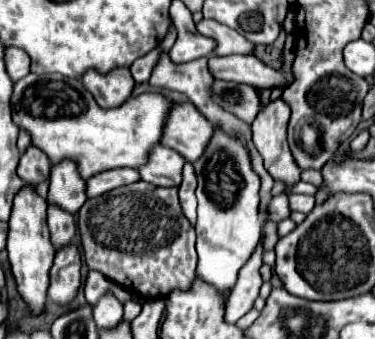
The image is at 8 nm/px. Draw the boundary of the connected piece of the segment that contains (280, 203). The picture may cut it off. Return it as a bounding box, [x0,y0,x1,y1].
[270,193,290,221]

